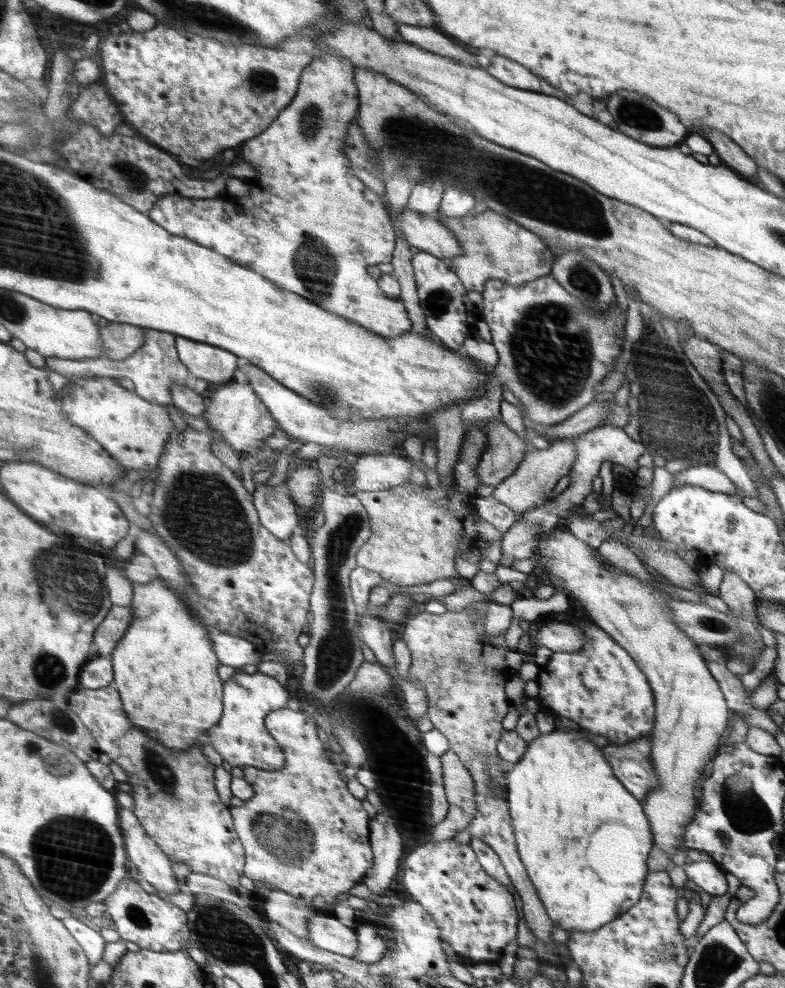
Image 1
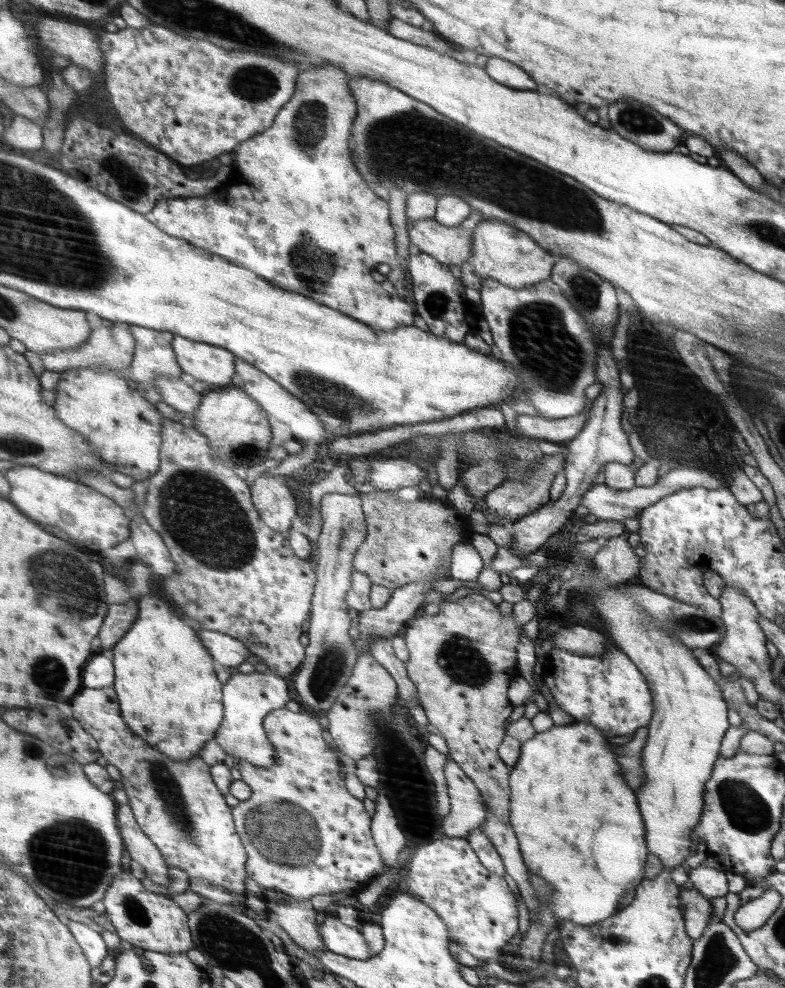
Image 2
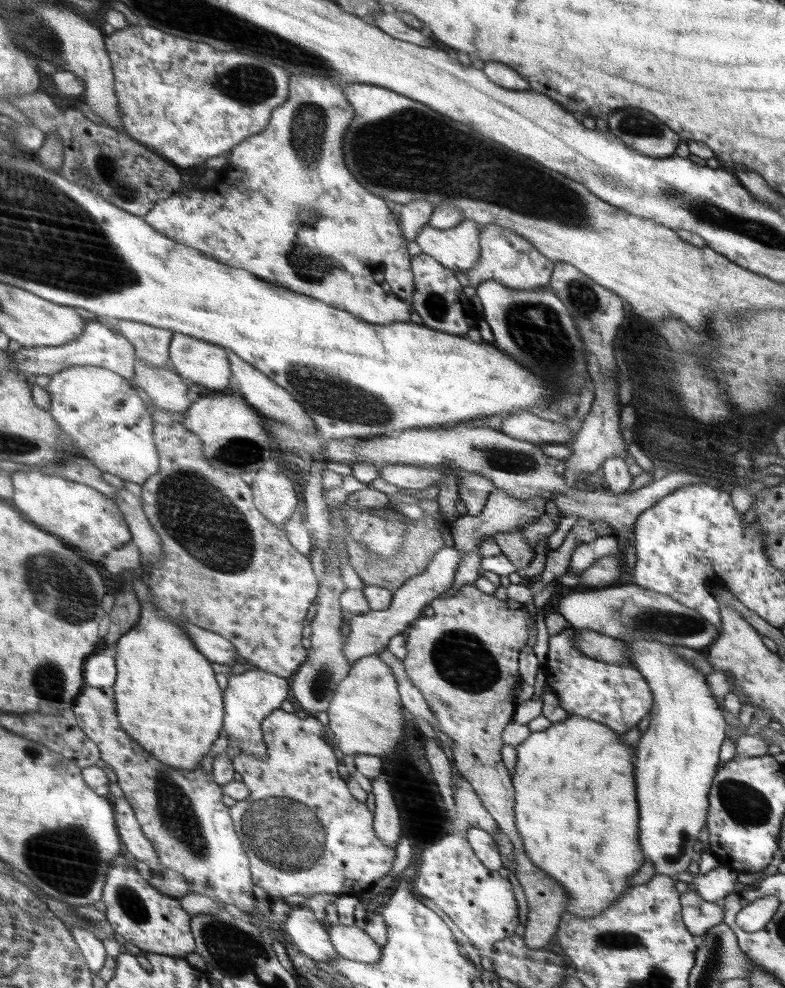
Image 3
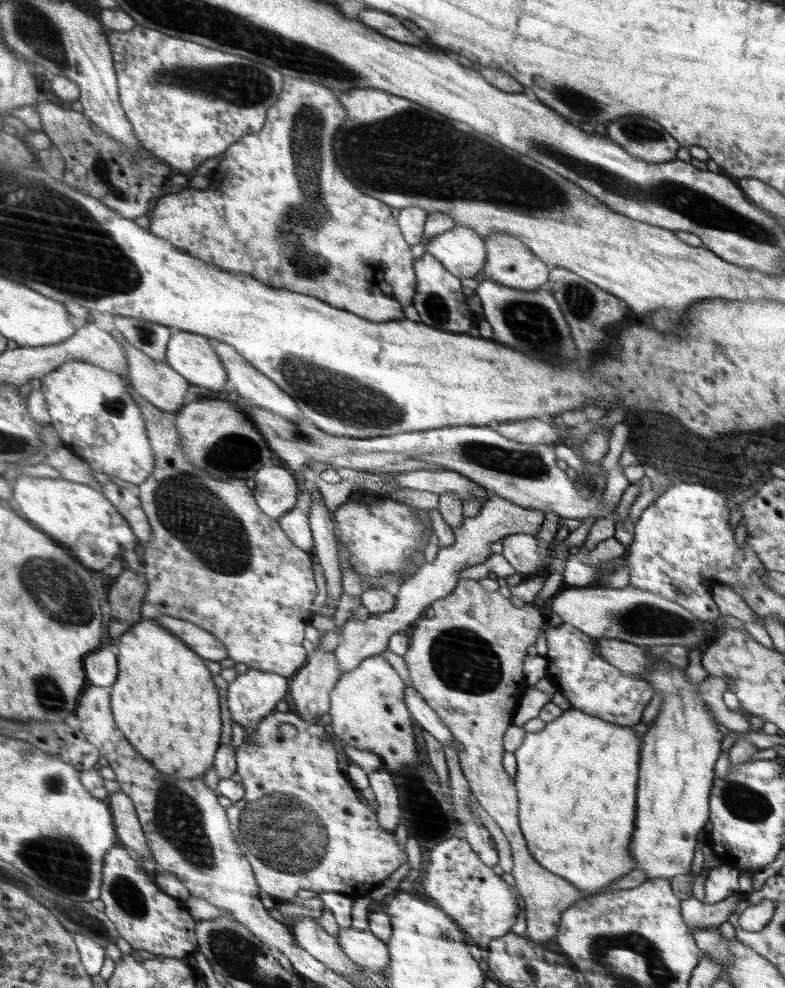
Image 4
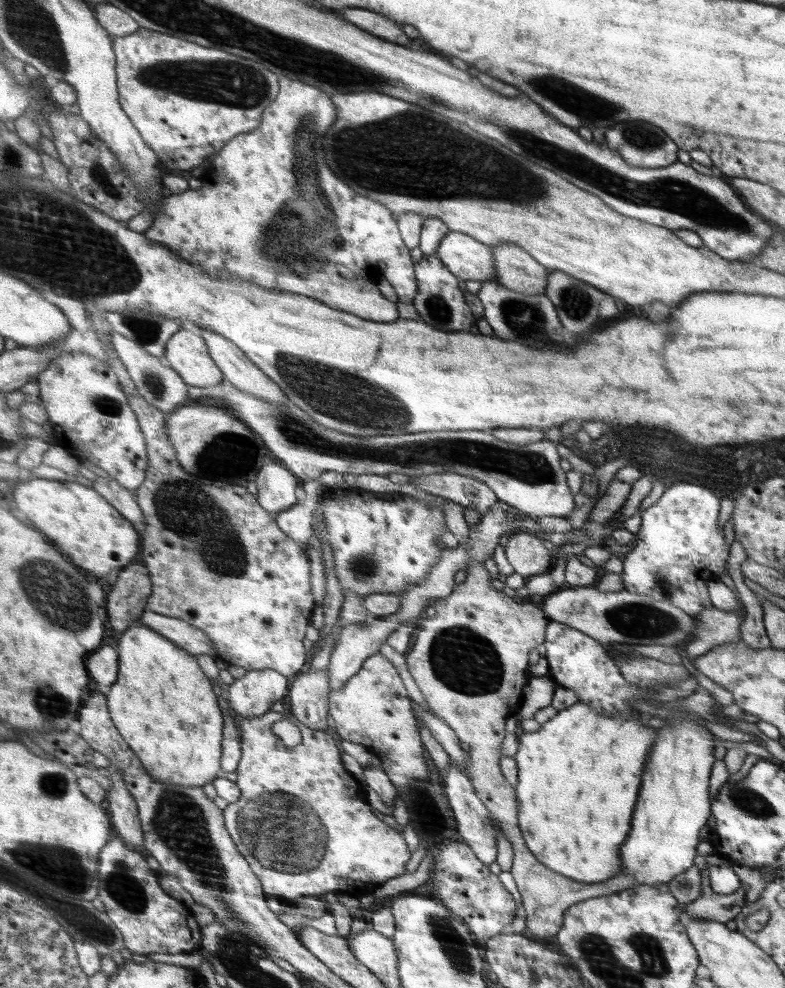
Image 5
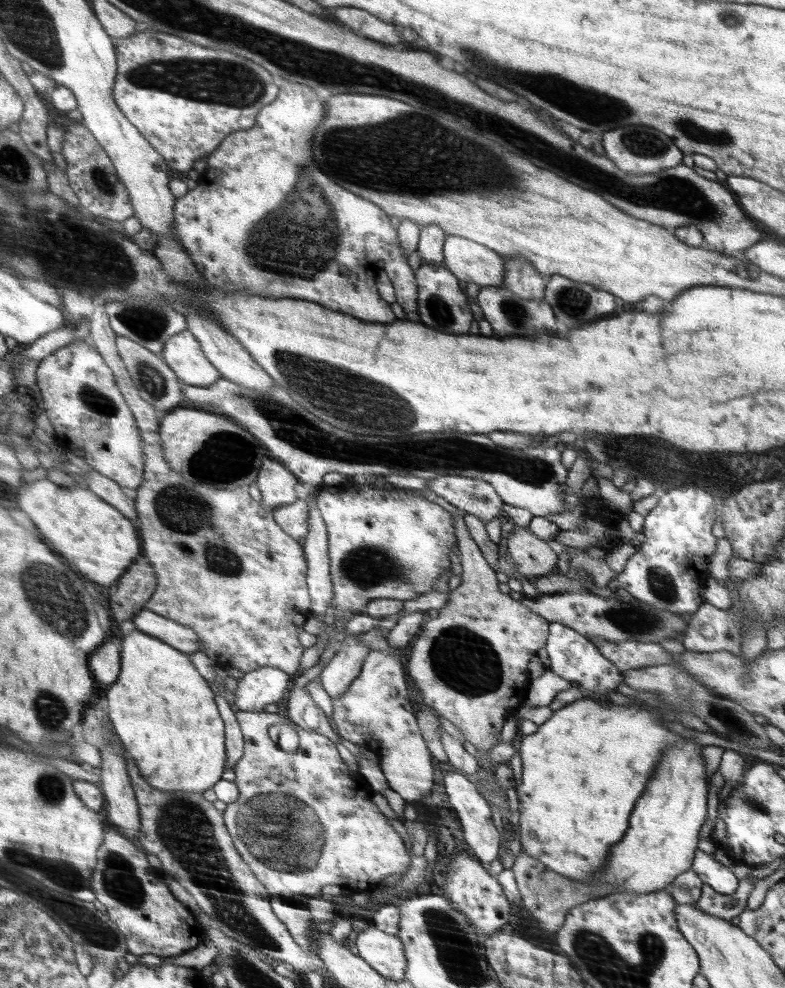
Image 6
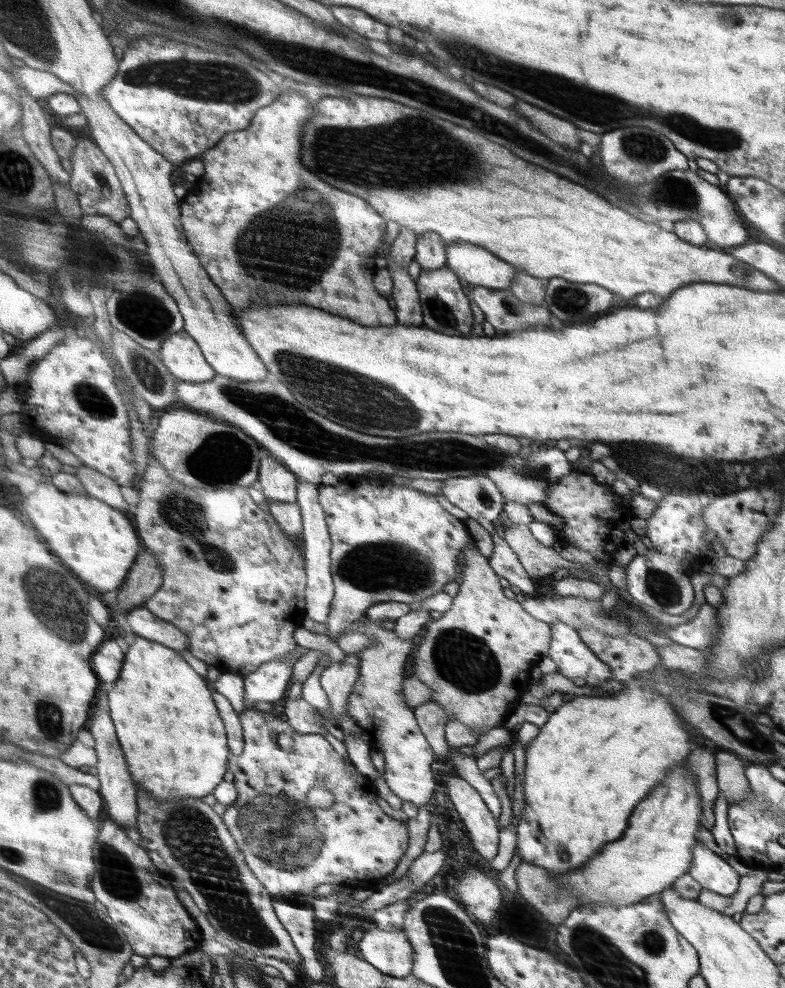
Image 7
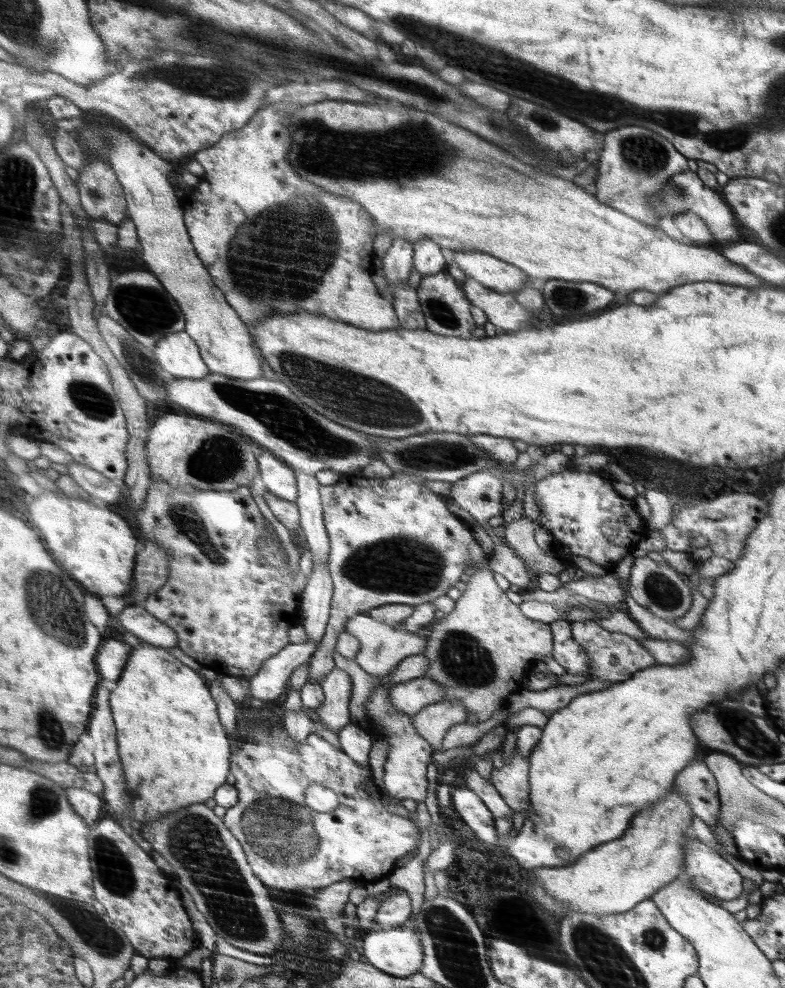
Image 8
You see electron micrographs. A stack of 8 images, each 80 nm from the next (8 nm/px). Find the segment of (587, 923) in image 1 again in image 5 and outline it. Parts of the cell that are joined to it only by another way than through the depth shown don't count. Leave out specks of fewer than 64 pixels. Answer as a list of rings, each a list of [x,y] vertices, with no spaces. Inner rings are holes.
[[[578,701],[558,711],[537,732],[522,733],[514,755],[518,765],[518,782],[514,788],[520,806],[521,832],[529,851],[541,864],[586,884],[601,883],[620,874],[620,846],[630,832],[630,810],[637,806],[646,760],[649,760],[656,732],[646,728],[640,718],[626,713],[618,713],[616,718],[604,716],[589,704]]]

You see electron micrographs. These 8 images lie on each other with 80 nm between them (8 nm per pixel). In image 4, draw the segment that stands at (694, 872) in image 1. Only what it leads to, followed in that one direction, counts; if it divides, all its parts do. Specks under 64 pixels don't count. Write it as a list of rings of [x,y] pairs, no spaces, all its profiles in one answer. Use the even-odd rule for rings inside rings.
[[[721,865],[710,870],[705,879],[705,897],[703,901],[714,904],[728,899],[738,890],[738,871],[730,866]]]

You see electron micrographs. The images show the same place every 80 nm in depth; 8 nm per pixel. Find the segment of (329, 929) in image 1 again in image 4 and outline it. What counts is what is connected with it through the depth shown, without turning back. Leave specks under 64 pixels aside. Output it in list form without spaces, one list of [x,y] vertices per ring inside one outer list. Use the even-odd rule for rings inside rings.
[[[340,928],[337,941],[352,962],[372,972],[389,966],[388,944],[368,929]]]

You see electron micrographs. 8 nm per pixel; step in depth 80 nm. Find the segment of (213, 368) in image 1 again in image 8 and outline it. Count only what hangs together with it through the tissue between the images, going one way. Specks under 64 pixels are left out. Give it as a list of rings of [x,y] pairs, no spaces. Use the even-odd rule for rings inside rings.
[[[186,331],[166,334],[158,340],[152,349],[154,356],[157,357],[158,364],[176,379],[200,380],[200,378],[212,373],[201,356],[200,346]]]

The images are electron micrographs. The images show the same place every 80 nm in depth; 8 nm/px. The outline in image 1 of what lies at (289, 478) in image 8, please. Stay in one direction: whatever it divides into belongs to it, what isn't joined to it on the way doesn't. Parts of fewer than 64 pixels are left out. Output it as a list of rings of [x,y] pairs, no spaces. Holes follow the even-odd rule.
[[[255,483],[254,504],[261,525],[279,539],[288,541],[299,523],[295,504],[285,490],[280,486]]]

